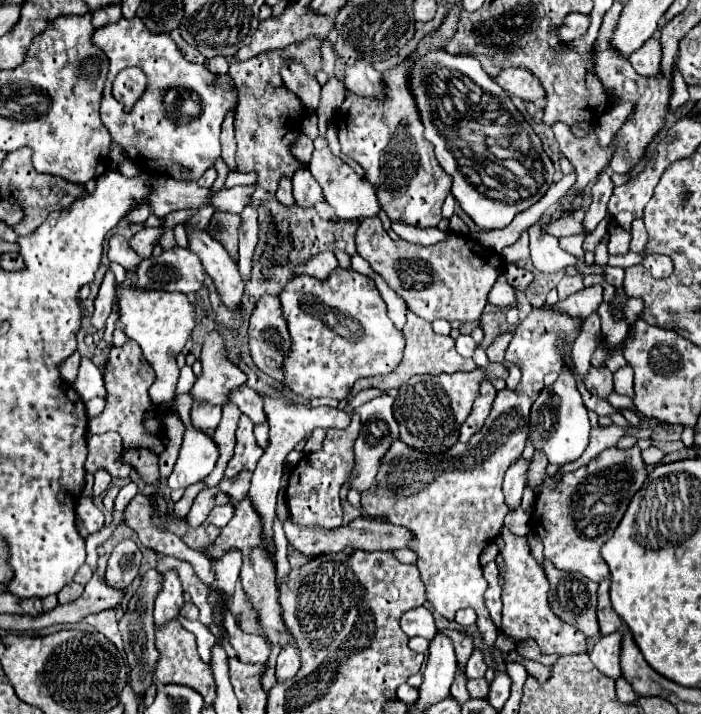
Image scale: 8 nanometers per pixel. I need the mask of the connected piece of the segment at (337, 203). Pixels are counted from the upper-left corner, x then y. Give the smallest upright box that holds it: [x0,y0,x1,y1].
[308,148,380,220]

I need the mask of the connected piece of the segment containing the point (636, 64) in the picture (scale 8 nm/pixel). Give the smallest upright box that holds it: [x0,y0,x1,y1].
[630,38,662,78]

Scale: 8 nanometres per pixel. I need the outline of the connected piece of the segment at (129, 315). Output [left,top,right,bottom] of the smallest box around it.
[118,286,196,404]

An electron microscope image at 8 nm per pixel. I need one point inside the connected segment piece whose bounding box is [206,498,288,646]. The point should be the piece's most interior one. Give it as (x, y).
(244, 531)

